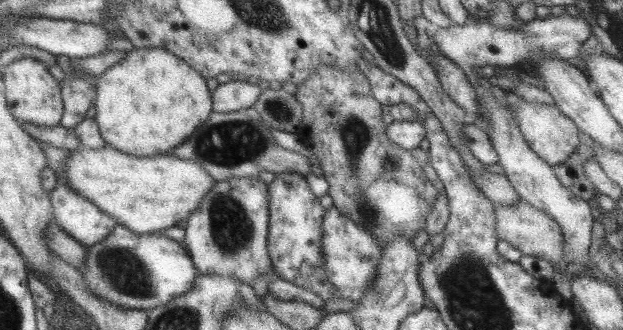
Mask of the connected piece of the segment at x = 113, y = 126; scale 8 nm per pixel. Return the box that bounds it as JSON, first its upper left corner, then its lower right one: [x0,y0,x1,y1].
[93,47,211,158]

